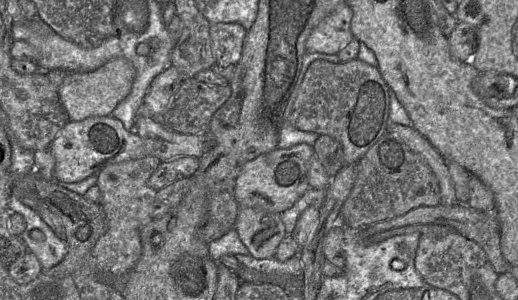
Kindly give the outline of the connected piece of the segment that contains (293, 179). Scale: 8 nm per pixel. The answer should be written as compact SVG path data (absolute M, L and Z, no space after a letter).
M302 143L280 148L246 162L235 179L234 197L239 207L251 207L280 214L293 206L310 187L307 180L308 165L313 147Z

